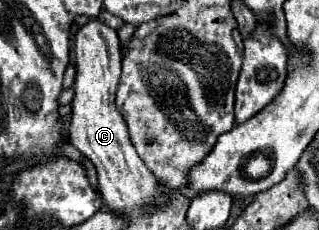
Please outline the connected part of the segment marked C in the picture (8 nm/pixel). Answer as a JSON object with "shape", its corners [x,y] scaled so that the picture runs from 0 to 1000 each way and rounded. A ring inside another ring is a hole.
{"shape":[[[307,70],[282,78],[276,104],[238,139],[232,226],[245,330],[232,357],[238,417],[226,435],[226,530],[213,557],[219,617],[301,722],[307,817],[320,826],[326,887],[364,922],[433,922],[433,904],[464,878],[464,852],[489,835],[489,774],[426,670],[401,600],[395,530],[357,452],[382,296],[370,139]]]}

